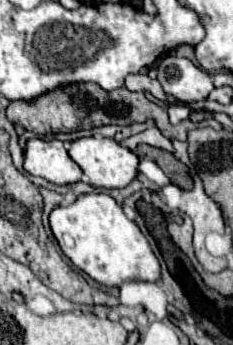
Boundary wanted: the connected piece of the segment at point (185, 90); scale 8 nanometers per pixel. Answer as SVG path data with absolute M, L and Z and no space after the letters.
M166 56L156 70L158 70L158 82L162 84L164 92L176 96L182 102L206 100L208 94L214 90L210 74L196 68L186 58Z

